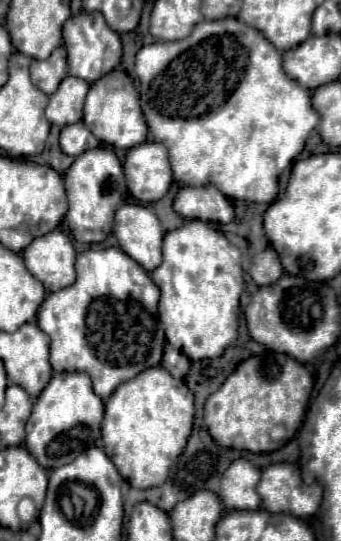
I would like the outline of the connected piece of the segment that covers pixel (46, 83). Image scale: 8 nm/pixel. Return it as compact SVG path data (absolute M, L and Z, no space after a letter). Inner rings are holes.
M62 46L56 48L48 60L32 60L30 64L34 84L46 94L54 94L66 74L66 50Z

